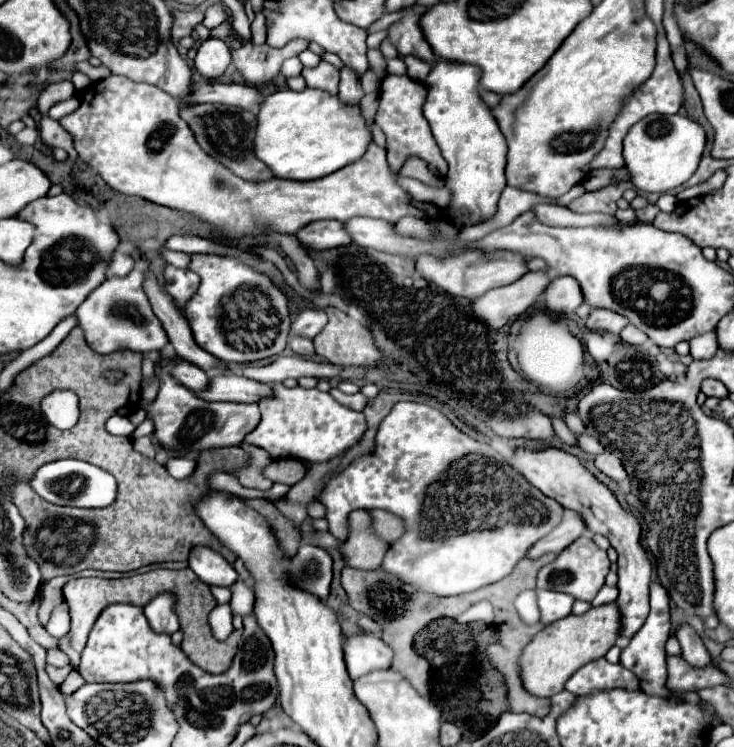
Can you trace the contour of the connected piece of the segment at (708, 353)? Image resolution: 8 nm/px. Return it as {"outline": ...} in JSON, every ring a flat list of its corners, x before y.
{"outline":[[715,331,697,335,691,339,691,357,693,359,711,359,717,351,717,339,715,339]]}

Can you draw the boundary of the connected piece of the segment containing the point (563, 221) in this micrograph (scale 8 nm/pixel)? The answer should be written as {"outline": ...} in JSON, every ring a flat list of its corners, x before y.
{"outline":[[537,203,533,207,533,213,537,215,537,219,545,225,573,225,573,227,585,227,585,225,611,225,611,223,619,223,615,217,603,215,603,213,589,213,589,215,579,215,573,213,567,207,559,207,559,205,545,205,545,203]]}

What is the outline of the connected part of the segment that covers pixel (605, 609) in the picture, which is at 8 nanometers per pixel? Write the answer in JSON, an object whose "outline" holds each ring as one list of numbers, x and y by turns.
{"outline":[[617,605,591,607,583,615,567,615,547,627,543,627,523,649,519,657,519,671,523,689,537,697,553,697,565,685,565,681,585,663,605,657,605,653,615,645,619,637,619,613]]}

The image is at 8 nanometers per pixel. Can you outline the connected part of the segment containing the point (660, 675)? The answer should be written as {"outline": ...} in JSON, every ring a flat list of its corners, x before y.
{"outline":[[657,580,650,583,649,604,650,612,645,625,631,637,629,645,621,651,621,665,633,671,637,677,653,681,657,685,665,685,667,679,667,665,665,665,665,641,671,635,671,621,669,621,669,595,663,585]]}

